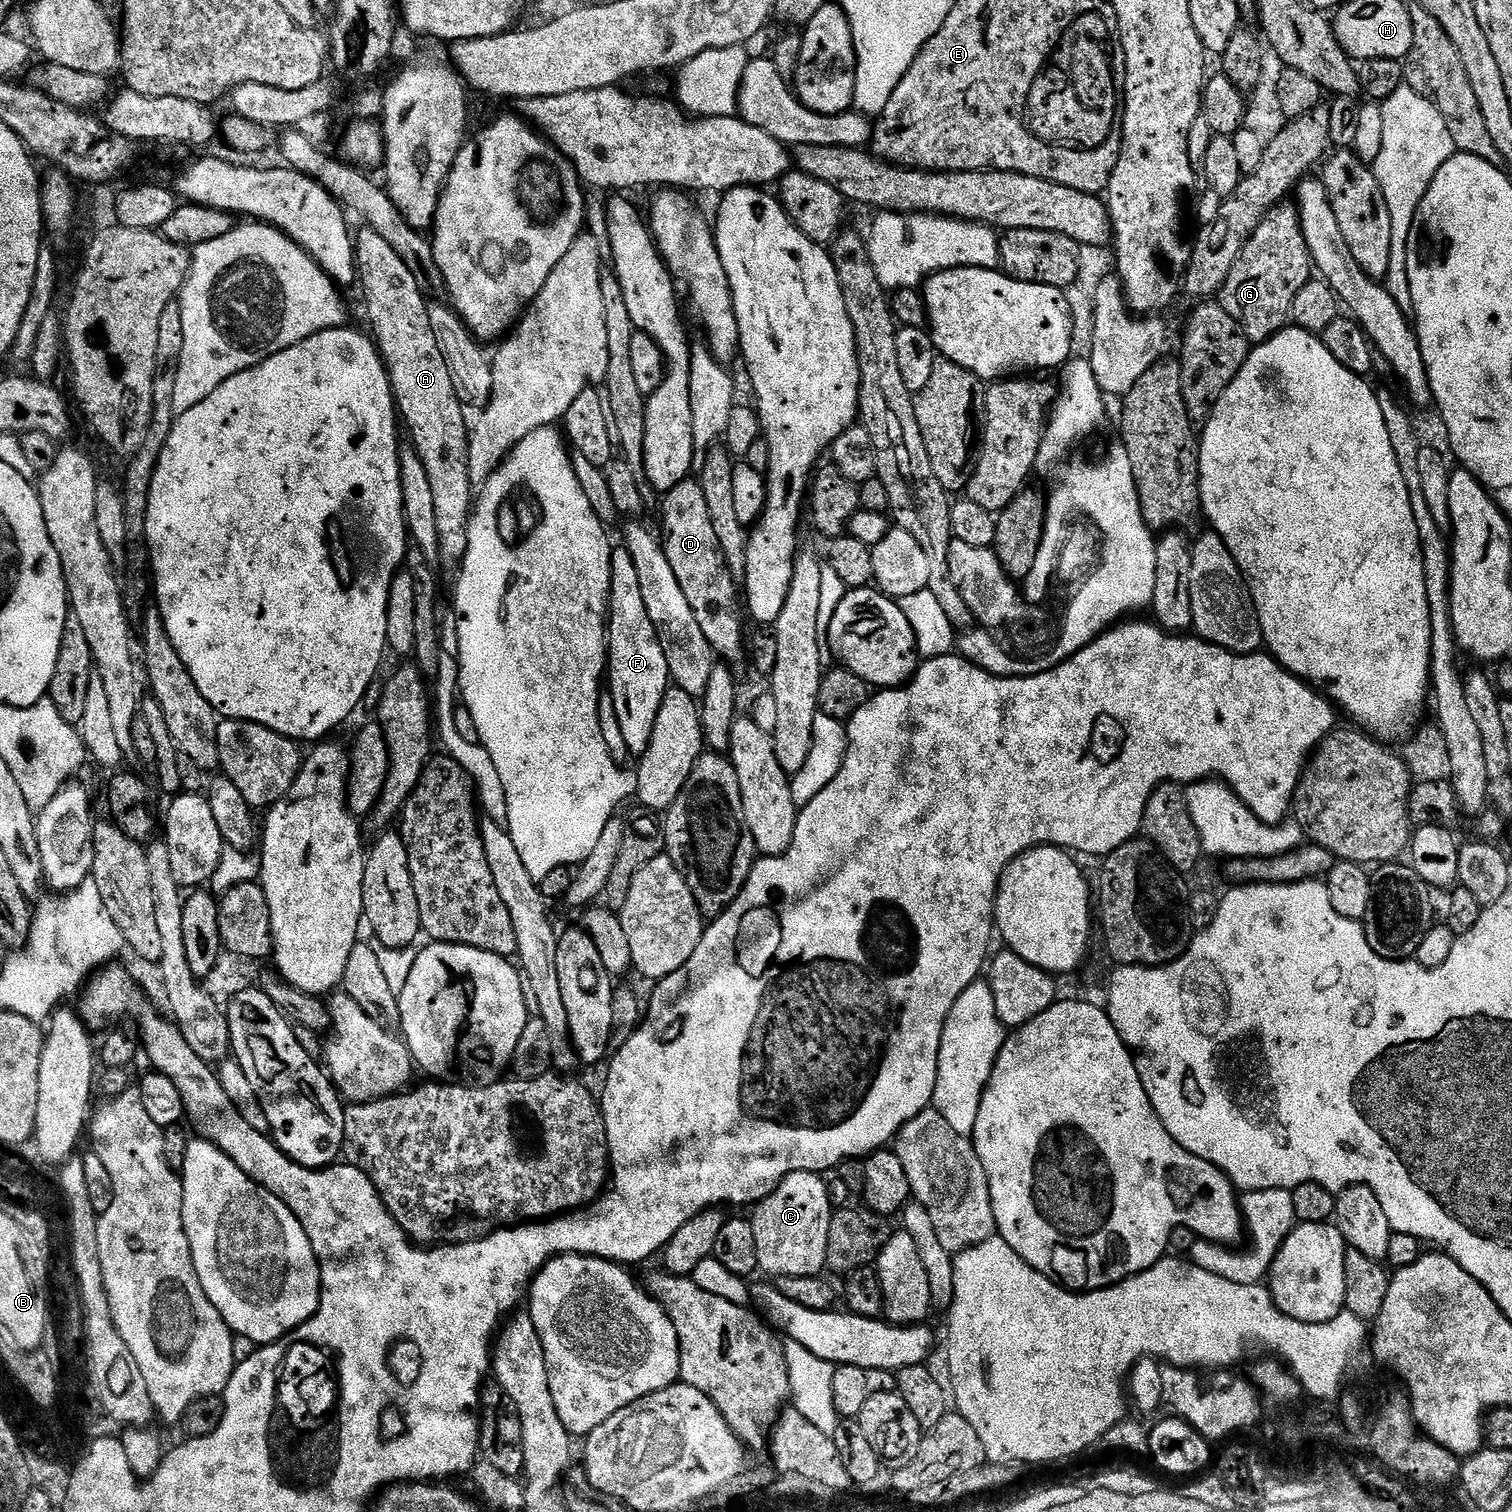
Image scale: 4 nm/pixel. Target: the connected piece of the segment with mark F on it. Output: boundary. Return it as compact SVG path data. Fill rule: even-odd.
M623 546L612 549L612 594L606 617L606 643L606 688L613 696L623 741L629 753L639 758L650 746L650 734L654 734L654 722L662 698L668 693L670 677L662 642L654 630L654 622L650 622L650 614L646 614L638 569L634 567L634 558L630 558L628 549Z

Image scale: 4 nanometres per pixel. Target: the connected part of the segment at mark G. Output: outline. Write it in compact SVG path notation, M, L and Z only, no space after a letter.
M1283 202L1272 207L1246 242L1230 276L1220 287L1218 303L1240 323L1249 341L1269 340L1289 323L1298 290L1313 276L1314 265L1302 234L1300 209L1295 203Z

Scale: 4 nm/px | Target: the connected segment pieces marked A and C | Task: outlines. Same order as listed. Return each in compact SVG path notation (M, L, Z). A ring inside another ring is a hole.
M369 226L362 227L363 229L359 233L358 231L354 236L354 247L356 250L356 271L358 273L358 288L361 288L364 291L364 308L368 311L368 324L367 327L370 329L370 335L373 340L376 342L376 348L380 351L380 357L384 360L384 369L388 372L388 377L390 378L390 386L392 387L392 397L396 399L396 411L398 413L399 419L402 421L403 427L406 429L408 427L408 432L412 437L410 437L410 443L413 448L415 448L416 452L420 455L420 461L422 462L422 466L426 466L426 475L430 477L430 487L434 492L434 506L438 510L438 538L440 539L440 559L438 561L439 567L442 566L446 571L452 572L452 574L459 573L461 564L464 563L464 555L466 554L466 550L468 549L468 521L471 519L471 514L474 510L474 485L472 483L472 479L470 478L470 468L468 466L468 433L470 431L469 421L464 421L464 412L466 413L465 405L461 404L460 399L458 398L458 394L454 390L454 381L450 378L450 369L446 367L446 361L442 358L442 353L438 350L438 341L434 339L434 333L432 327L430 326L430 314L428 313L429 301L426 299L426 294L422 290L418 288L417 279L414 278L413 274L410 274L409 267L406 266L404 262L402 262L402 257L390 246L389 242L386 242L385 239L381 237L381 235L376 234L374 229Z
M795 1172L755 1205L750 1219L758 1245L758 1269L765 1277L818 1276L826 1268L826 1242L834 1209L823 1175Z

